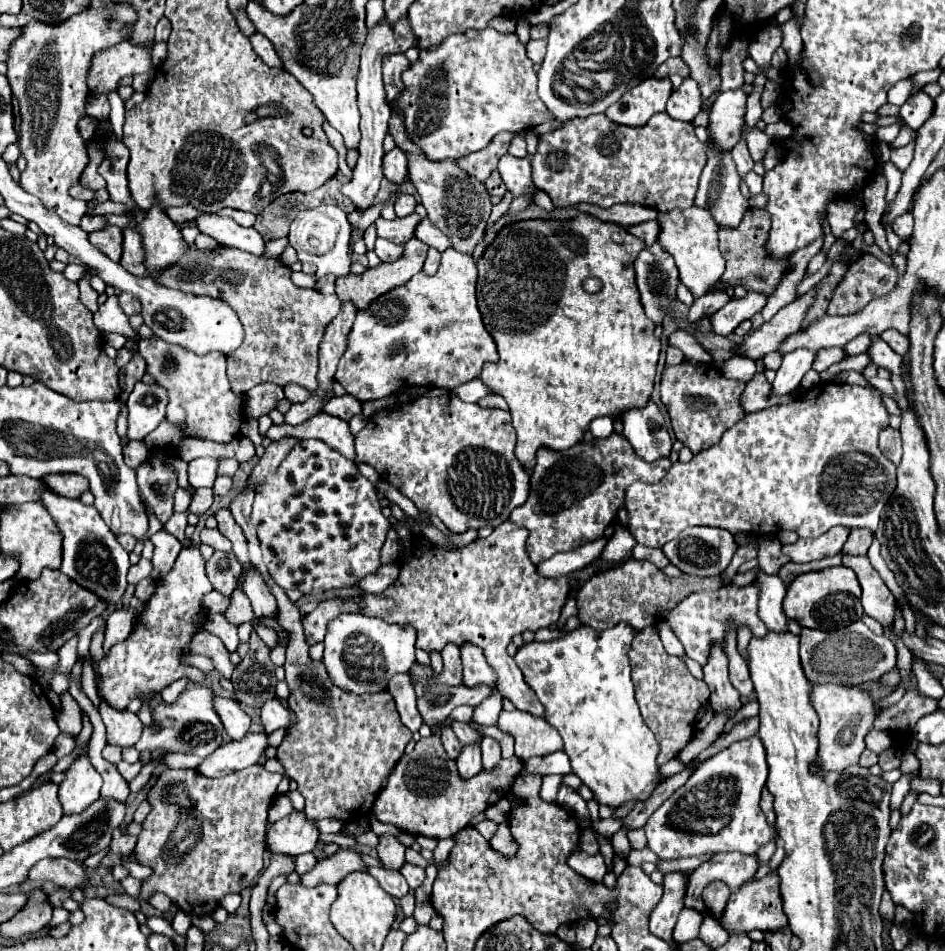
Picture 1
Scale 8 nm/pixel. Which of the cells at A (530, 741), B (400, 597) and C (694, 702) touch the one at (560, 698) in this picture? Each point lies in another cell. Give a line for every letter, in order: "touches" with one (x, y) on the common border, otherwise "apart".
A: touches (556, 730)
B: touches (529, 686)
C: touches (639, 706)

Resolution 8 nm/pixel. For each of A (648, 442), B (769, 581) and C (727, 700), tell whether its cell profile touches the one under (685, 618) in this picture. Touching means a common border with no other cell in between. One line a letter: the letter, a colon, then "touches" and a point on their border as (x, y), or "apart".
A: apart
B: touches (757, 606)
C: touches (709, 653)

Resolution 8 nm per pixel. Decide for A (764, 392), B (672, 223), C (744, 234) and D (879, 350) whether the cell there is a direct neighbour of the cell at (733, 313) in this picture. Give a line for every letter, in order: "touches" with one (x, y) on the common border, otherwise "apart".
A: apart
B: apart
C: touches (758, 292)
D: apart

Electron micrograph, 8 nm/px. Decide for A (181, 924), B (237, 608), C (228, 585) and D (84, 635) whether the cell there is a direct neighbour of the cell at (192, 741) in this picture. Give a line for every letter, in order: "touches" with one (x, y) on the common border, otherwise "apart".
A: apart
B: apart
C: apart
D: apart

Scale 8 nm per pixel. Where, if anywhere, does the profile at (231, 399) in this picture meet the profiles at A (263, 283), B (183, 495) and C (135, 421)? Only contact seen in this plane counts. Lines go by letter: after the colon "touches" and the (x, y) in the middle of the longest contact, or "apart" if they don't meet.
A: touches (229, 380)
B: apart
C: touches (167, 397)

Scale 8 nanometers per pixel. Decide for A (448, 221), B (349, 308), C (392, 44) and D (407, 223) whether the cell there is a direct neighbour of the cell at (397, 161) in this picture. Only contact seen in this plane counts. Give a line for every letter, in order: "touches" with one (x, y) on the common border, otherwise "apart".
A: touches (406, 158)
B: apart
C: touches (382, 165)
D: apart

